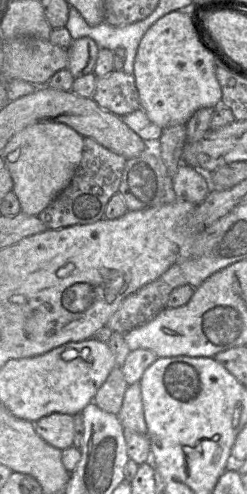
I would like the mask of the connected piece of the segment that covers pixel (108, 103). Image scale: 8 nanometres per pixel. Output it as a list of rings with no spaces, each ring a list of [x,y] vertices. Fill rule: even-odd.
[[[113,70],[96,79],[92,99],[99,107],[119,117],[141,109],[134,75]]]

